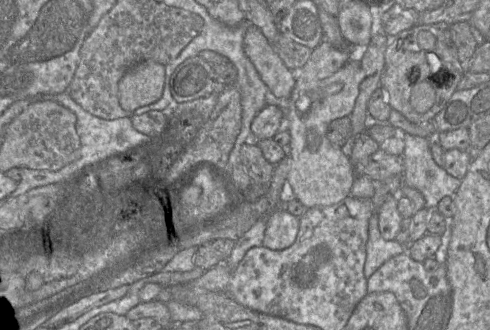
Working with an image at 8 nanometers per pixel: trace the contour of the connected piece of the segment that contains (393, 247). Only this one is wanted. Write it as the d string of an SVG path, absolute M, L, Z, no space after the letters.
M375 212L369 220L368 241L366 244L366 259L364 264L364 276L366 279L387 260L406 252L406 247L396 240L384 240L378 226L378 213Z

